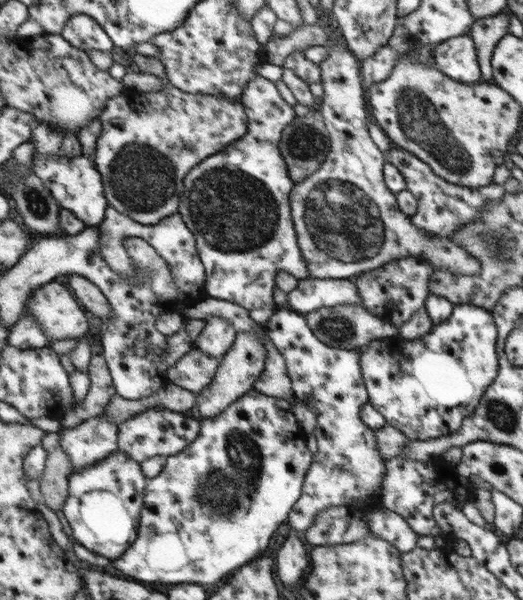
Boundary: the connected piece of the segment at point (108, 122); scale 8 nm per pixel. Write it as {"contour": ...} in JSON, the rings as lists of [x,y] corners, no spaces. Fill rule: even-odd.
{"contour":[[[163,79],[158,91],[134,92],[129,98],[131,112],[123,112],[123,94],[108,100],[102,120],[103,130],[93,160],[104,177],[104,189],[110,206],[132,217],[138,224],[151,225],[177,214],[185,174],[192,166],[211,155],[221,154],[247,132],[248,117],[239,102],[210,94],[189,94]]]}

